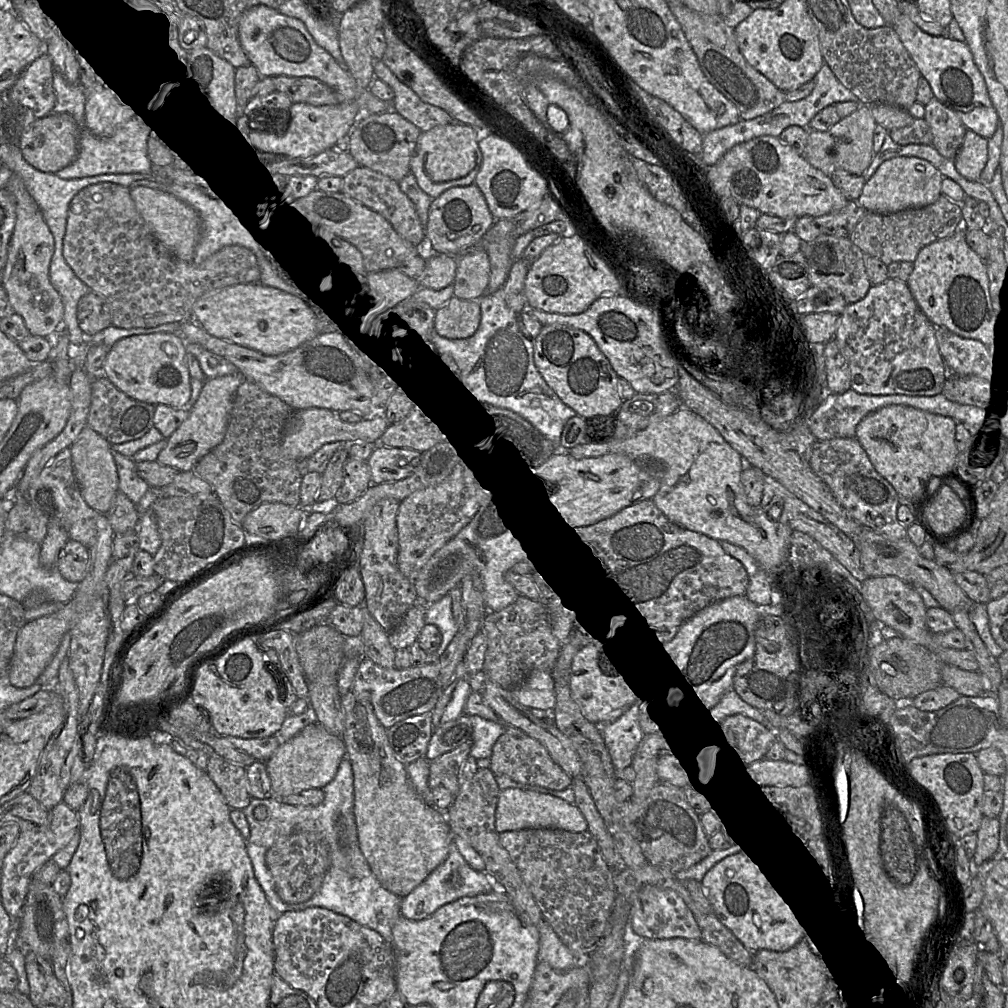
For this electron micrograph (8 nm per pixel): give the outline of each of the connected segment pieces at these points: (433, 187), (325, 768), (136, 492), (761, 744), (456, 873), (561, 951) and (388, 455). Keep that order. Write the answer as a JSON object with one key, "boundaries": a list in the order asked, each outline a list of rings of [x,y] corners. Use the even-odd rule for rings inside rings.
{"boundaries":[[[[451,123],[422,132],[410,160],[410,172],[420,188],[435,199],[450,188],[473,184],[481,164],[476,131],[463,123]]],[[[319,723],[306,726],[289,741],[281,744],[266,762],[273,797],[284,797],[308,789],[323,789],[334,779],[345,757],[346,747],[342,737],[329,733]]],[[[111,448],[119,480],[119,491],[124,493],[135,505],[149,490],[150,486],[136,472],[131,457],[126,457]]],[[[734,715],[721,724],[733,751],[734,759],[751,764],[765,758],[776,732],[744,715]]],[[[454,837],[449,846],[445,861],[408,896],[402,898],[401,915],[406,919],[420,921],[430,917],[440,907],[463,897],[487,894],[495,890],[496,885],[486,873],[474,870],[459,852]]],[[[542,919],[538,923],[540,948],[538,962],[545,962],[551,968],[564,971],[576,965],[576,959],[569,948],[561,941],[552,926]]],[[[381,440],[367,460],[371,485],[396,482],[410,476],[418,467],[421,452],[409,448],[387,447]]]]}

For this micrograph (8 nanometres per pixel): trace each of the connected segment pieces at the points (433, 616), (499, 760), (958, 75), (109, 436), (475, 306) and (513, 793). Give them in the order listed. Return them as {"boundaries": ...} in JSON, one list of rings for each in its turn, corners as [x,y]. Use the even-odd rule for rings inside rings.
{"boundaries":[[[[447,594],[441,600],[428,605],[425,623],[436,625],[442,634],[441,645],[436,651],[436,657],[439,658],[443,655],[452,639],[459,631],[452,613],[452,598],[450,594]]],[[[503,734],[495,743],[490,758],[490,769],[496,776],[507,776],[521,784],[541,786],[555,791],[572,788],[573,778],[552,759],[547,749],[539,741],[528,735]]],[[[903,13],[892,27],[921,76],[929,83],[933,96],[953,110],[967,129],[986,139],[992,137],[999,125],[999,117],[989,98],[985,80],[974,63],[966,42],[954,40],[947,35],[927,34]]],[[[99,374],[91,386],[91,404],[87,425],[99,433],[110,444],[121,444],[145,435],[153,424],[155,405],[127,396],[105,375]]],[[[453,296],[436,311],[436,333],[451,341],[467,339],[475,334],[480,320],[479,300]]],[[[508,788],[500,792],[495,826],[499,834],[524,829],[588,831],[588,822],[577,806],[557,797],[518,788]]]]}

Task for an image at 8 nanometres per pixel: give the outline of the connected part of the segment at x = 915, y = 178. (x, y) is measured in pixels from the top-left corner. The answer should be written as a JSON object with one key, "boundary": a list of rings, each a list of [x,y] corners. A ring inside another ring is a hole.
{"boundary":[[[900,156],[885,160],[866,181],[856,202],[868,212],[895,213],[906,209],[922,208],[934,203],[941,195],[943,175],[930,162]]]}

